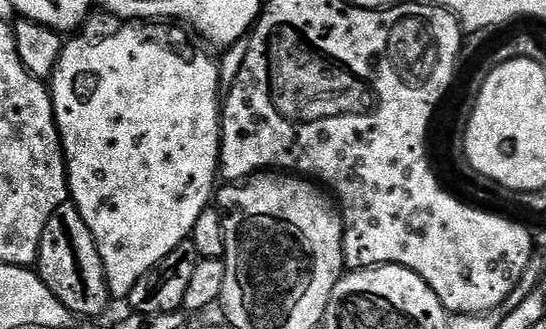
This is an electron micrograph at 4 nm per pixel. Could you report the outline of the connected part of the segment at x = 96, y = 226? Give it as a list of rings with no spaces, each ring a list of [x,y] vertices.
[[[126,23],[123,29],[102,37],[99,41],[89,41],[86,37],[78,37],[75,41],[67,40],[62,47],[58,67],[54,70],[49,82],[50,102],[54,104],[54,122],[58,128],[58,138],[62,140],[62,154],[66,157],[66,176],[70,179],[69,200],[78,208],[84,223],[88,223],[88,231],[92,231],[98,243],[100,259],[106,272],[106,286],[110,288],[111,298],[129,298],[132,287],[147,273],[164,255],[168,255],[180,243],[188,240],[190,232],[196,227],[196,219],[211,204],[216,193],[216,184],[220,177],[220,150],[222,148],[222,118],[220,116],[220,86],[218,84],[218,61],[206,53],[194,53],[185,57],[158,41],[146,41],[146,33],[137,29],[137,24]]]

